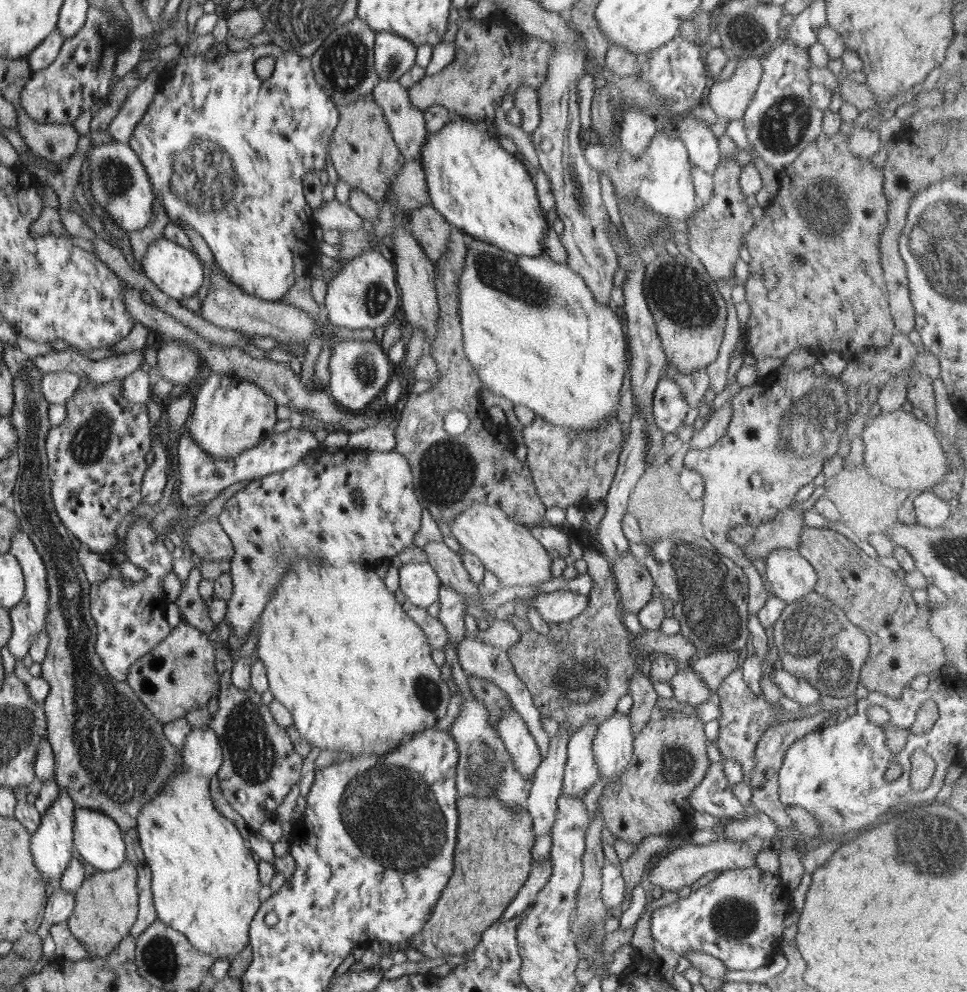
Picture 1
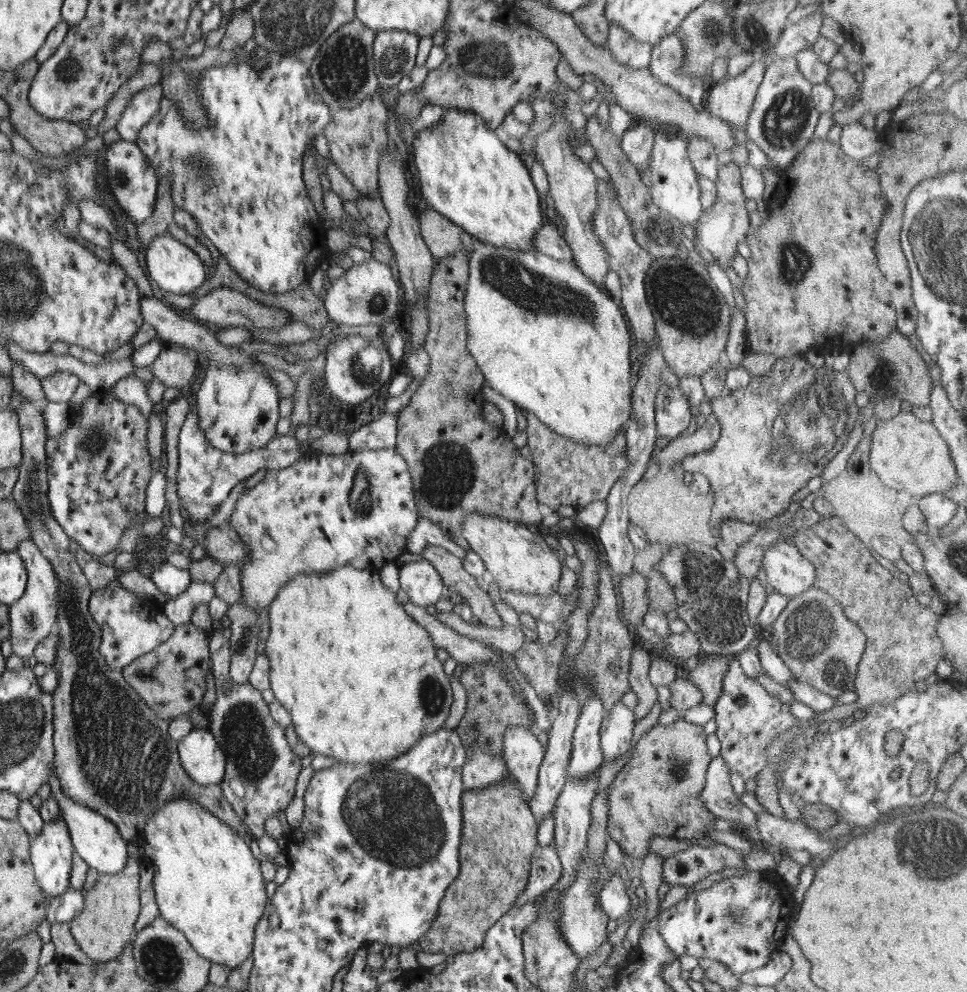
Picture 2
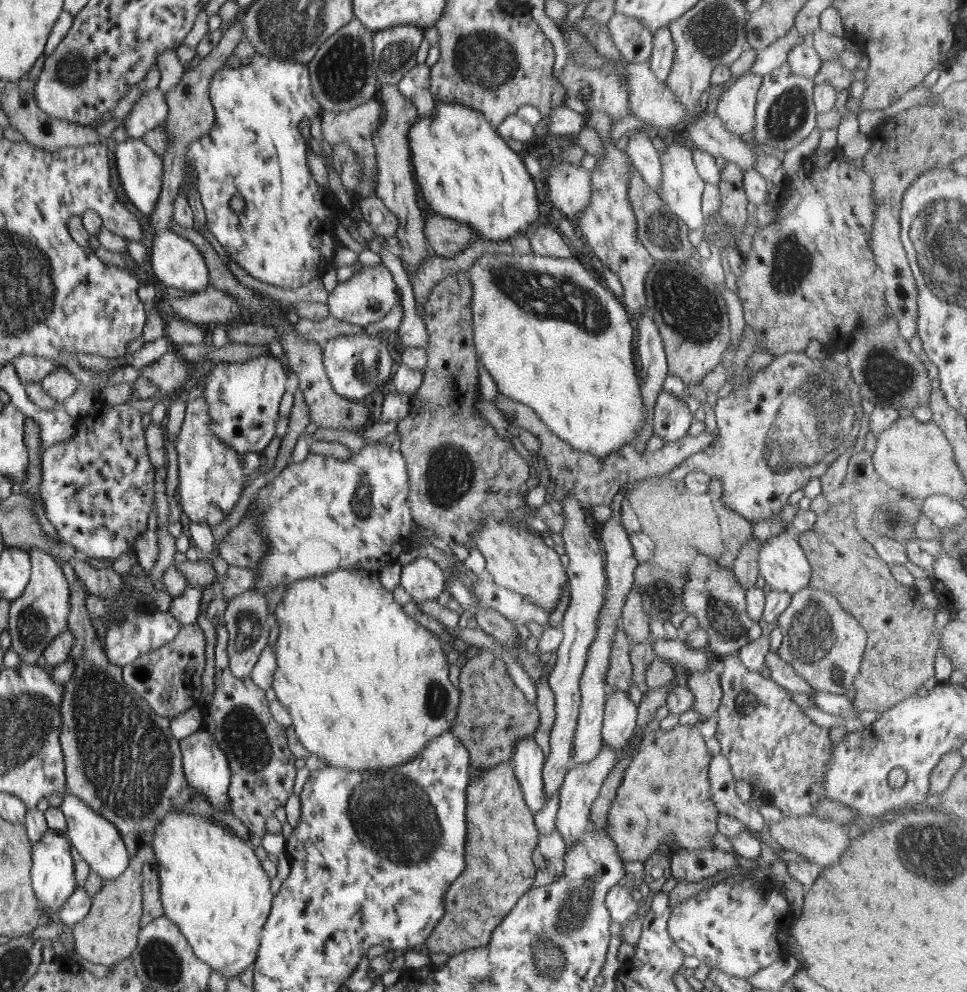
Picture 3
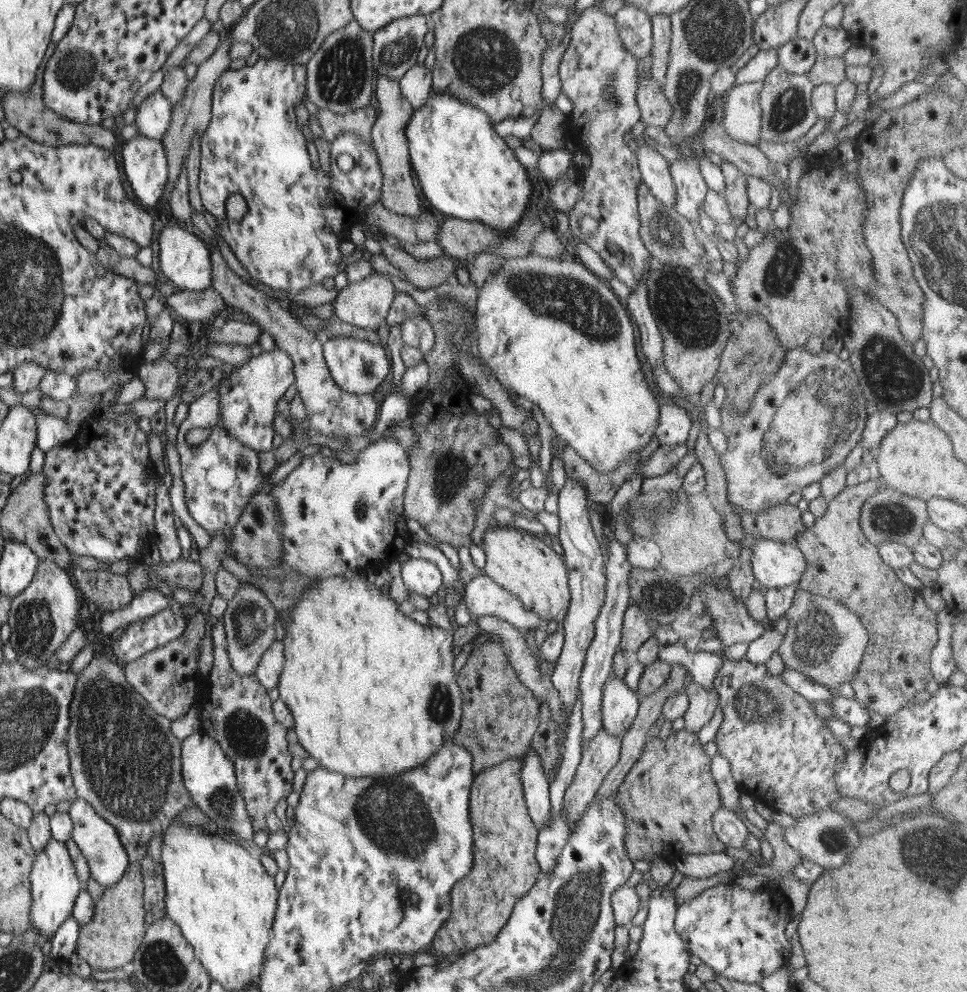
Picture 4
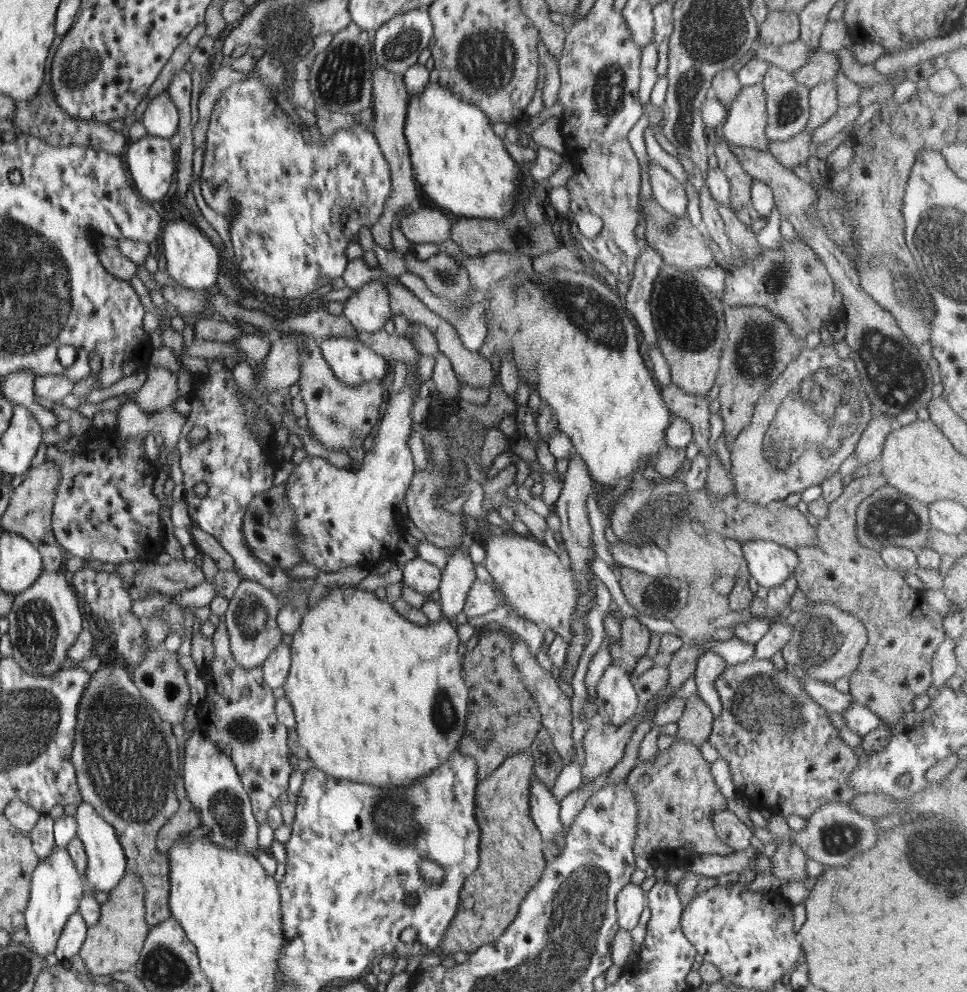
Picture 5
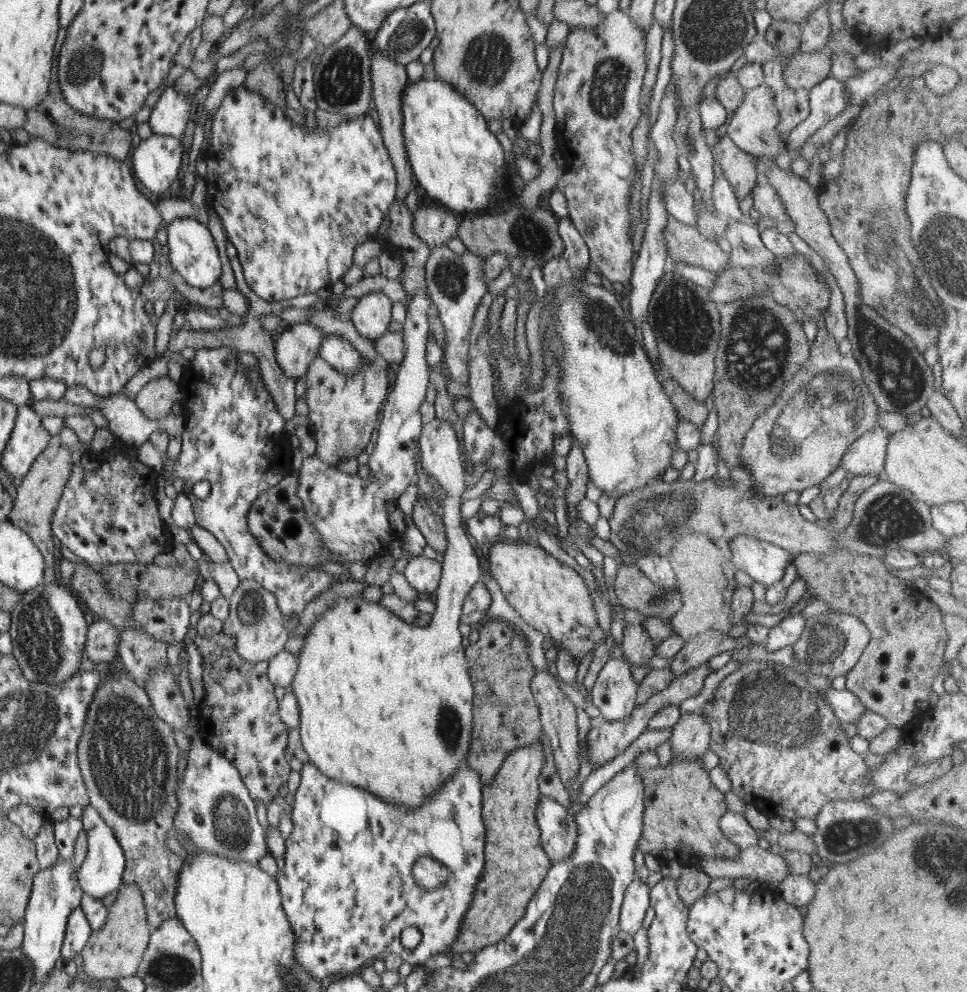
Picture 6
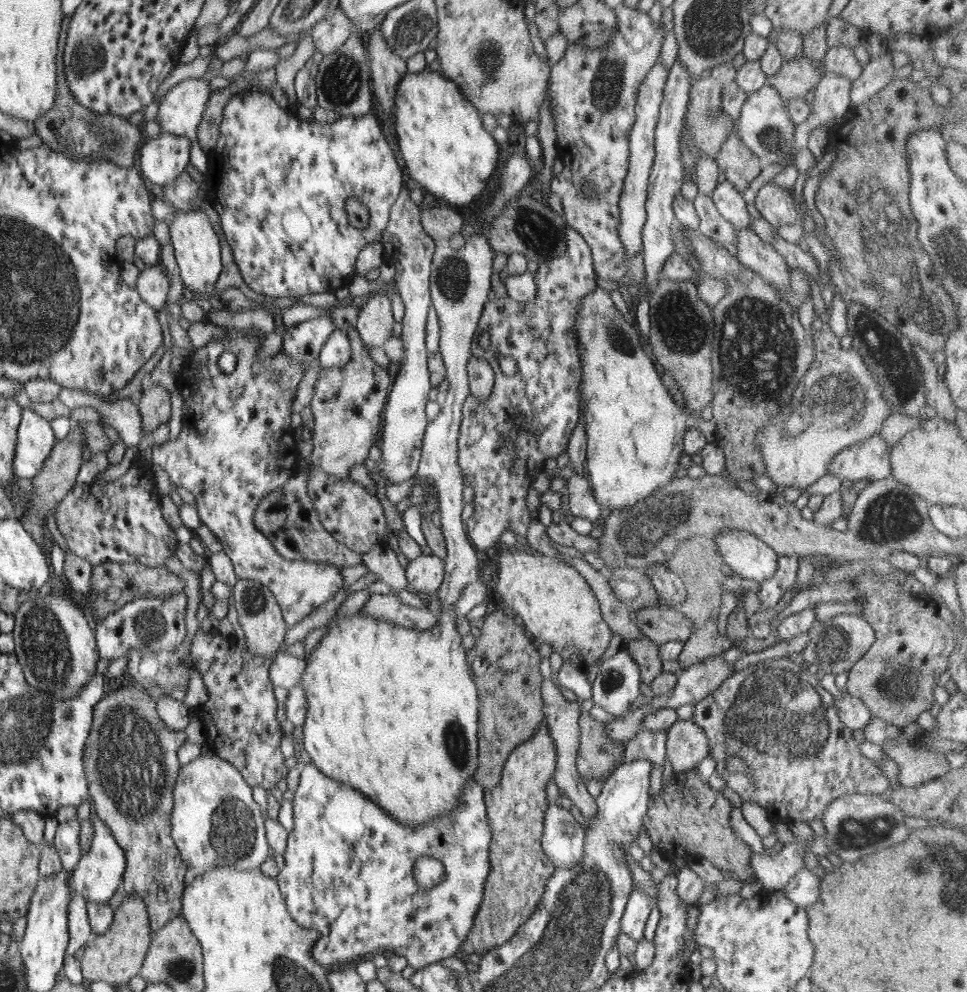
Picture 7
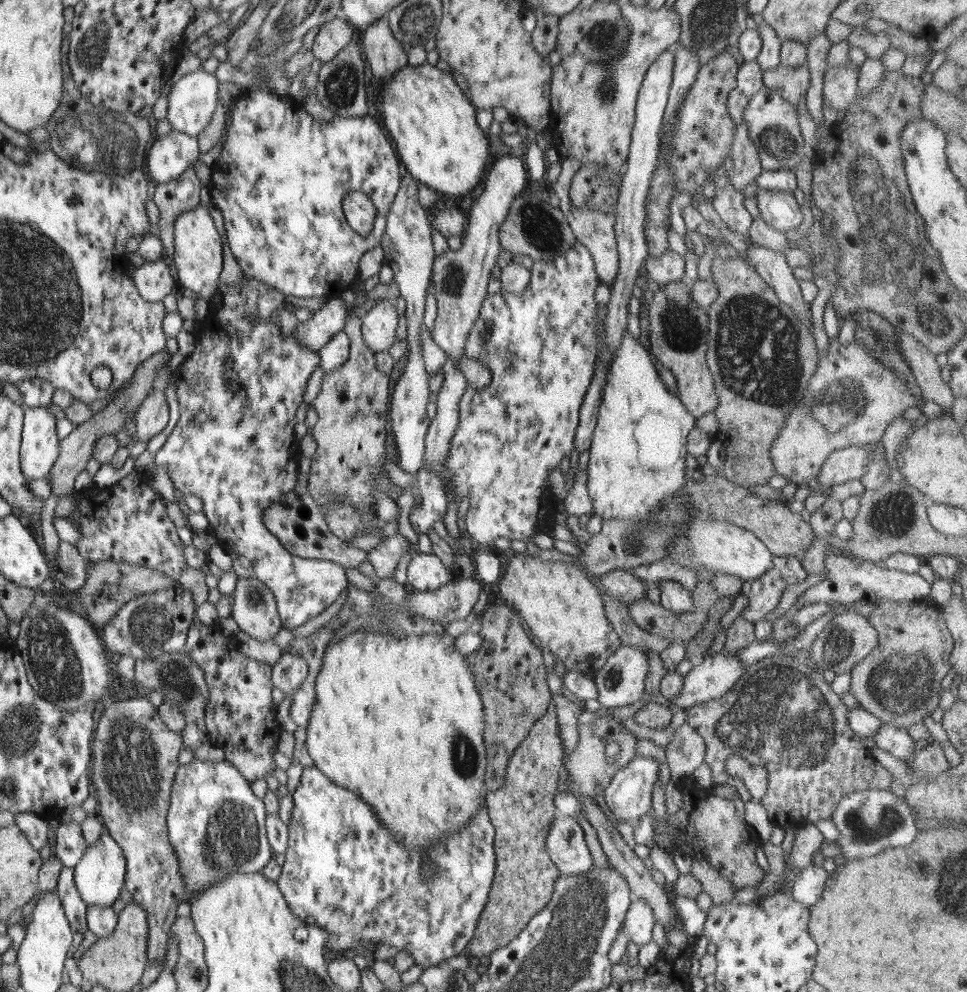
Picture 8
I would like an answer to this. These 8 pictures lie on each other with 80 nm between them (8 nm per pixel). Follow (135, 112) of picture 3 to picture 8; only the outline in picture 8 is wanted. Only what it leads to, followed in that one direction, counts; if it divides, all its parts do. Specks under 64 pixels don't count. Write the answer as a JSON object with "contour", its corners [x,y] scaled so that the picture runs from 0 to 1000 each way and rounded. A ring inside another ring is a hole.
{"contour":[[[208,68],[179,85],[173,122],[180,133],[204,139],[217,125],[225,105],[225,84],[222,75],[216,75]]]}

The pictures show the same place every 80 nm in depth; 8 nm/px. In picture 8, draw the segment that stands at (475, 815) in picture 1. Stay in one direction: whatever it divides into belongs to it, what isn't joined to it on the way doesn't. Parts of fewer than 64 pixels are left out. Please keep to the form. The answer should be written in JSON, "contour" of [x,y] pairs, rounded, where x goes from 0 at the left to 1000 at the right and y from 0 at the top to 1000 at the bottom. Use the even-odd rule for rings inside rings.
{"contour":[[[569,706],[565,720],[550,731],[545,743],[533,754],[519,794],[503,797],[504,822],[512,835],[514,878],[505,909],[480,958],[489,968],[505,965],[508,960],[529,950],[546,933],[548,926],[569,909],[574,887],[581,882],[565,853],[575,821],[573,801],[577,797],[584,760],[574,716],[574,710]]]}

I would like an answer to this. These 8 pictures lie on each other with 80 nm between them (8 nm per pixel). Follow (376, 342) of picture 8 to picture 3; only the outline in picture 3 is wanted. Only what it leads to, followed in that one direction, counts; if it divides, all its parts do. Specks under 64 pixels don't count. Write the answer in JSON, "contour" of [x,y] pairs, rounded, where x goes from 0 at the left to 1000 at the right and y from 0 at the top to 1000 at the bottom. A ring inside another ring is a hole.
{"contour":[[[396,266],[388,269],[376,268],[372,274],[366,274],[358,284],[350,284],[347,290],[340,294],[338,307],[341,317],[350,323],[377,330],[397,321],[414,300],[415,295],[407,285],[405,275]]]}

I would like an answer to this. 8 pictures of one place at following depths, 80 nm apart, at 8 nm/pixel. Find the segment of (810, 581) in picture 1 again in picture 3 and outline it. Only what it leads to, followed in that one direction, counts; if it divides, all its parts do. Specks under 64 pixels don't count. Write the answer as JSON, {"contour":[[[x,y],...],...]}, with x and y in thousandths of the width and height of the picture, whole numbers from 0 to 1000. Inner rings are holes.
{"contour":[[[826,512],[821,525],[817,527],[812,536],[797,541],[796,544],[792,544],[788,548],[784,563],[785,579],[796,593],[815,596],[819,600],[824,595],[837,590],[840,572],[831,559],[829,552],[826,550],[824,543],[827,537],[842,531],[842,524],[845,524],[845,520],[840,514]]]}

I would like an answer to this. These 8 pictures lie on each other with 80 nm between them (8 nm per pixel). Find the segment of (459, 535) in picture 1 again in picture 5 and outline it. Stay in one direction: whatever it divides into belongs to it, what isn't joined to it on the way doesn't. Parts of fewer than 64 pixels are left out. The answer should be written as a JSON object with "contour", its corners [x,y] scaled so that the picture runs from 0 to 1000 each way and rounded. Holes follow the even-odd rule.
{"contour":[[[535,537],[505,540],[498,549],[503,554],[503,564],[498,570],[517,591],[524,607],[542,624],[554,629],[560,627],[589,648],[593,642],[589,626],[599,607],[599,593],[589,571],[581,569],[577,558],[563,547]]]}

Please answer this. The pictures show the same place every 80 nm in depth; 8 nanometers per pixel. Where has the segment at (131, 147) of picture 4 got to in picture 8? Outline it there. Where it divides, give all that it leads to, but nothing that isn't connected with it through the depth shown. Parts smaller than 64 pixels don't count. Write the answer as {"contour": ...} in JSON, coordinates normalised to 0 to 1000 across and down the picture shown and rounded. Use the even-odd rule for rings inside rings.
{"contour":[[[180,133],[161,141],[158,149],[152,154],[151,175],[157,183],[175,184],[182,181],[199,163],[205,160],[206,146],[203,138]]]}

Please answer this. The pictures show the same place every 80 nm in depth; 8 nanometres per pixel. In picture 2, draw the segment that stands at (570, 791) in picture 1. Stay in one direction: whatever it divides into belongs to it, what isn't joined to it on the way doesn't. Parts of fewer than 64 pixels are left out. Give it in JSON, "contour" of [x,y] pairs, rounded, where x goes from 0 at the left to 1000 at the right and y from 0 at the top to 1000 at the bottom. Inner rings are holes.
{"contour":[[[610,701],[604,706],[593,740],[587,785],[605,785],[620,774],[624,758],[619,736],[626,721],[626,712],[620,703]]]}

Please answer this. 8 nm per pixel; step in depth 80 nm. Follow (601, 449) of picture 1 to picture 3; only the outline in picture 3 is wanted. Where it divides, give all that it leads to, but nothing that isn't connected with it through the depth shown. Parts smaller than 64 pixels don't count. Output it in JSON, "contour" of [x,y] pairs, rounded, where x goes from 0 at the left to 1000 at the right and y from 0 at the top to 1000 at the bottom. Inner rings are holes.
{"contour":[[[517,395],[513,397],[512,407],[520,415],[522,421],[533,427],[534,431],[543,431],[559,446],[556,458],[563,461],[569,474],[569,486],[567,486],[569,491],[565,492],[564,506],[574,504],[574,506],[582,507],[587,500],[592,500],[607,515],[610,511],[616,509],[631,510],[633,503],[637,501],[637,497],[647,487],[661,488],[677,479],[695,476],[708,462],[732,452],[736,446],[736,441],[728,433],[722,440],[710,438],[699,446],[688,447],[685,452],[666,458],[662,458],[656,448],[650,446],[641,454],[632,456],[627,462],[618,462],[608,456],[594,453],[593,450],[569,435],[569,432],[558,423],[554,414],[551,414],[547,409],[526,402]]]}

